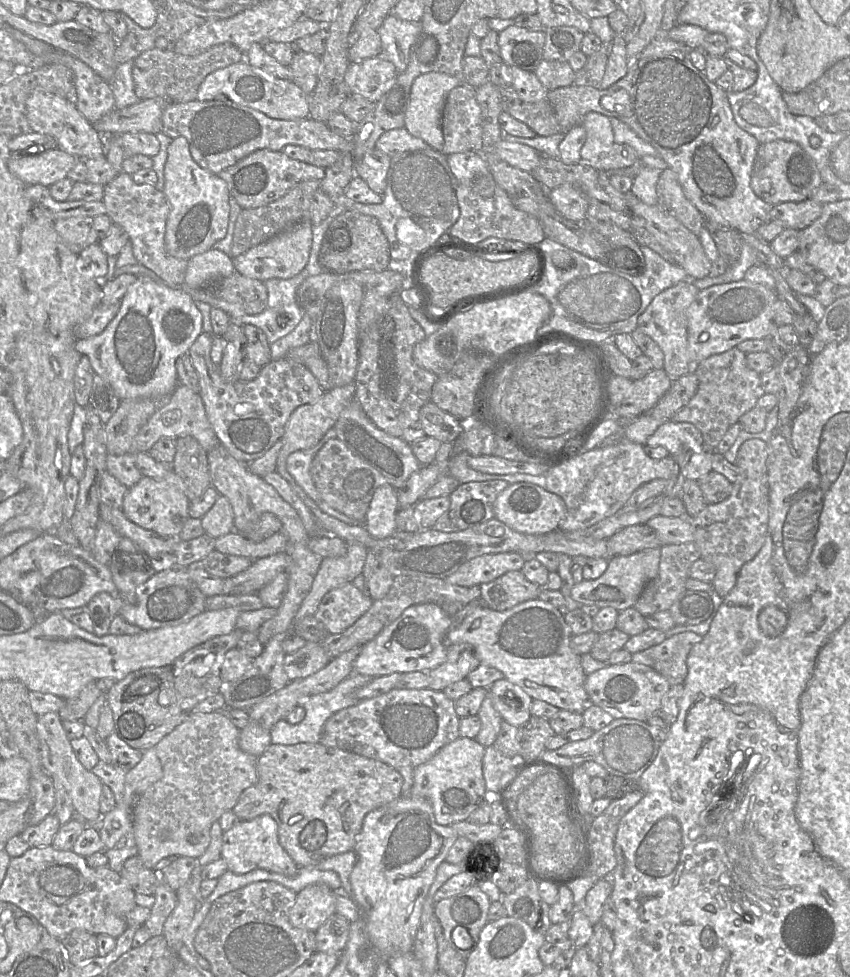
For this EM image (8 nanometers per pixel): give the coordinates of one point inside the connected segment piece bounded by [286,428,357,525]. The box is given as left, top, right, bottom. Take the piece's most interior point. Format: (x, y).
(298, 463)

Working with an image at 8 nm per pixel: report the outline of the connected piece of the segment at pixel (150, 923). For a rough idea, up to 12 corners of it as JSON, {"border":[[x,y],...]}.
{"border":[[160,882],[150,915],[142,925],[151,936],[163,934],[177,895]]}

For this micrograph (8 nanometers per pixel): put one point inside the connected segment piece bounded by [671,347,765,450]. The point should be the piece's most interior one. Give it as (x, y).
(727, 388)

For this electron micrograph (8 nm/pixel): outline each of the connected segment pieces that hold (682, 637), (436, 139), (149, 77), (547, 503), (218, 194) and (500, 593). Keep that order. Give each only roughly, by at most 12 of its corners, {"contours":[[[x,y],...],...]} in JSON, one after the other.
{"contours":[[[681,632],[632,654],[669,682],[683,684],[687,657],[703,639]],[[441,72],[411,86],[404,128],[433,149],[444,146],[441,120],[460,83]],[[229,43],[134,59],[139,100],[193,101],[207,75],[244,59]],[[527,482],[497,496],[496,519],[525,534],[558,530],[561,497]],[[183,136],[168,146],[166,251],[190,259],[229,224],[230,193]],[[521,570],[479,586],[482,603],[505,611],[542,589]]]}

